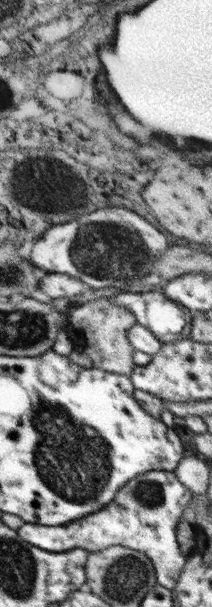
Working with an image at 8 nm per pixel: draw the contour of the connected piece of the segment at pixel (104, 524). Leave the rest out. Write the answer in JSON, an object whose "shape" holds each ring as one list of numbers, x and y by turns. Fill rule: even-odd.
{"shape":[[151,470,129,480,115,494,113,502,100,511,90,513,65,527,24,523,18,534,28,544,45,551,69,551,81,547,89,552,111,546,123,546,144,553,156,569,157,584,173,591,186,564,177,541,177,524,193,501,193,493,181,483,173,471]]}

